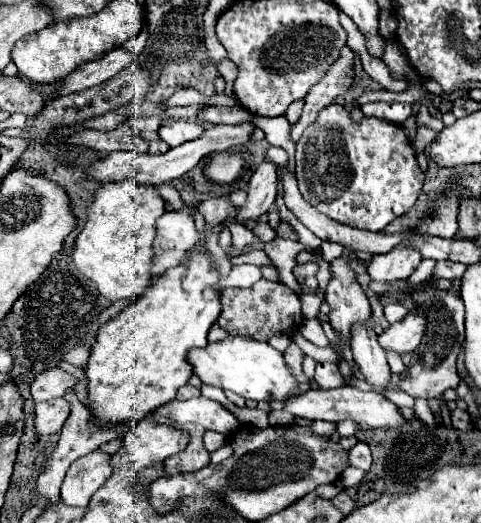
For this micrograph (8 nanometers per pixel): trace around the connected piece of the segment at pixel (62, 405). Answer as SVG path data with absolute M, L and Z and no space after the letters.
M65 398L35 404L35 430L39 436L57 434L69 416L69 402Z

